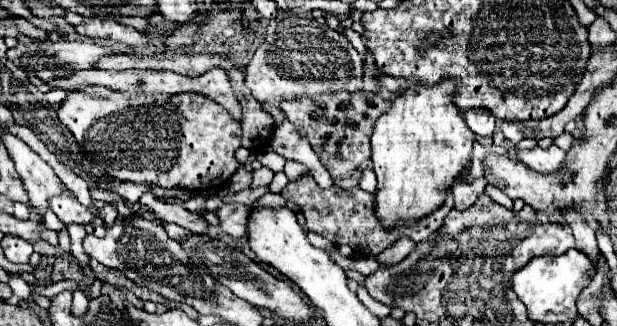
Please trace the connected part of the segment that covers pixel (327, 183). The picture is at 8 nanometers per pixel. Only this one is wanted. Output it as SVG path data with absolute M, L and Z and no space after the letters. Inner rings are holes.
M284 118L284 122L274 130L274 138L270 140L270 146L282 154L286 160L296 160L308 166L310 174L314 176L314 180L322 186L322 188L330 188L332 186L332 178L328 174L328 170L320 164L318 156L312 152L312 146L308 144L308 138L300 136L296 132L296 128L292 128L292 122L288 118Z

